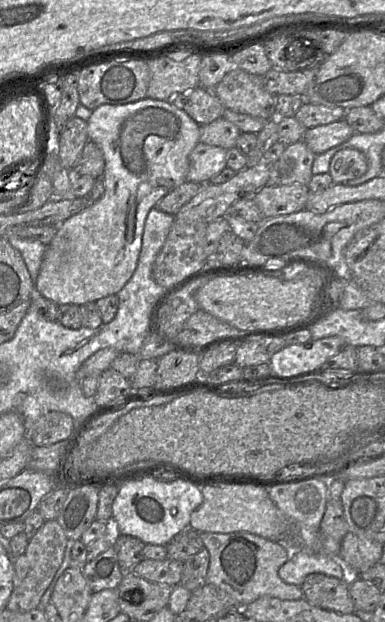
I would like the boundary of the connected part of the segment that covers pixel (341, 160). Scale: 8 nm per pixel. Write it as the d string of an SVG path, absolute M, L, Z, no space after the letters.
M351 148L337 151L331 159L329 174L335 184L345 184L347 181L361 177L368 169L366 155Z

